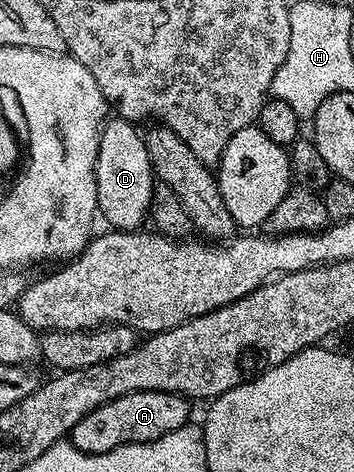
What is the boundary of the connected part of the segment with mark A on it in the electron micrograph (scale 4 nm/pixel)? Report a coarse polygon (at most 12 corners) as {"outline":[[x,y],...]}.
{"outline":[[131,392],[87,412],[88,454],[159,440],[190,421],[184,394]]}

